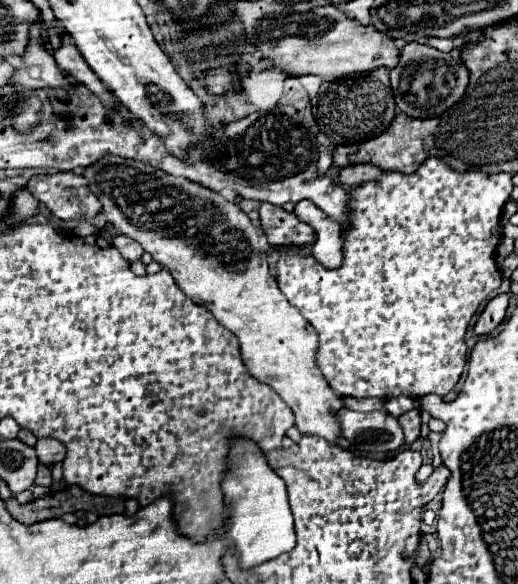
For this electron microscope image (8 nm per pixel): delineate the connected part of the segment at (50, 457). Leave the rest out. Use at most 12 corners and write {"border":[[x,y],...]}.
{"border":[[38,439],[34,449],[40,463],[54,465],[66,455],[56,439]]}

